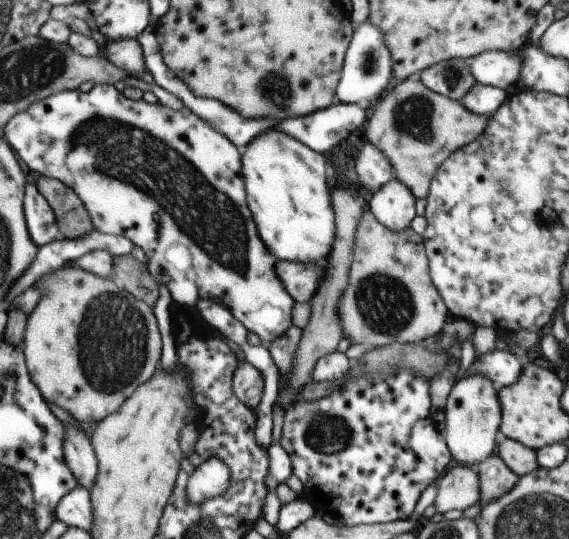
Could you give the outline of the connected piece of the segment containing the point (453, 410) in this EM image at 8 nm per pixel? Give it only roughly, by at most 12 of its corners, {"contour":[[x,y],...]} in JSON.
{"contour":[[467,375],[445,404],[457,464],[489,459],[501,423],[500,391]]}

